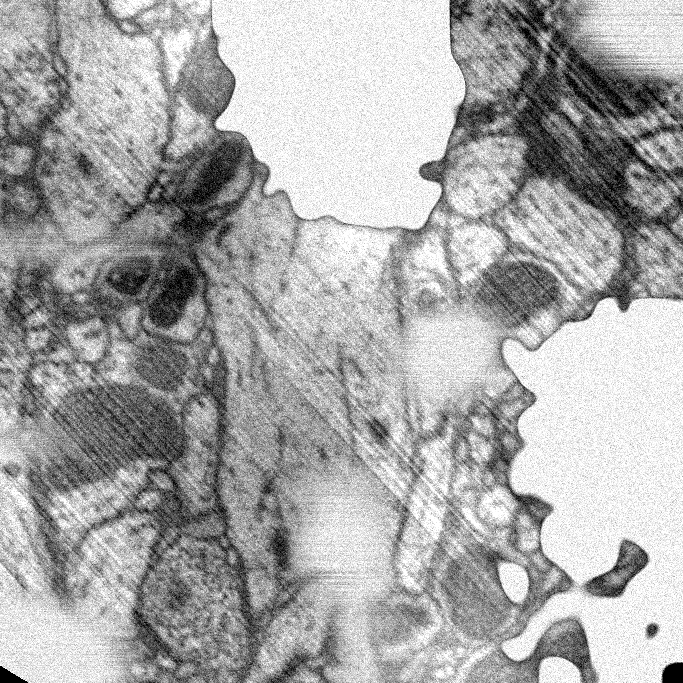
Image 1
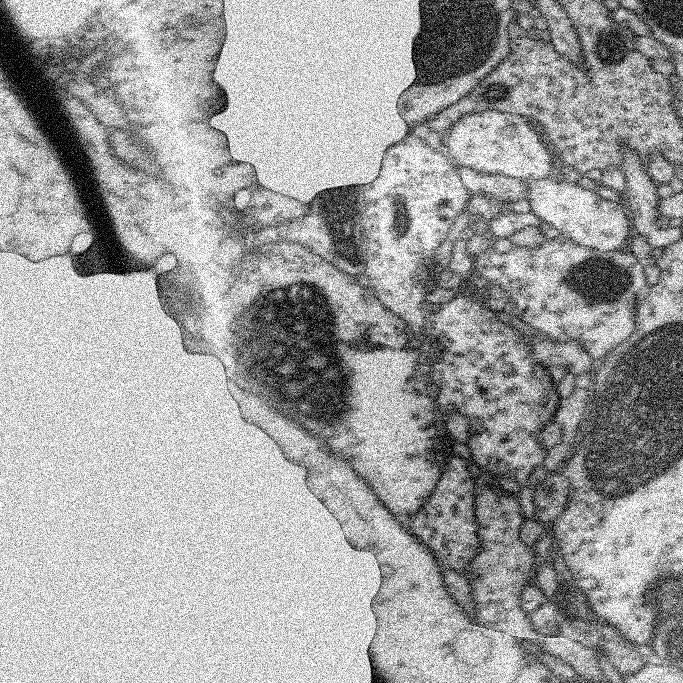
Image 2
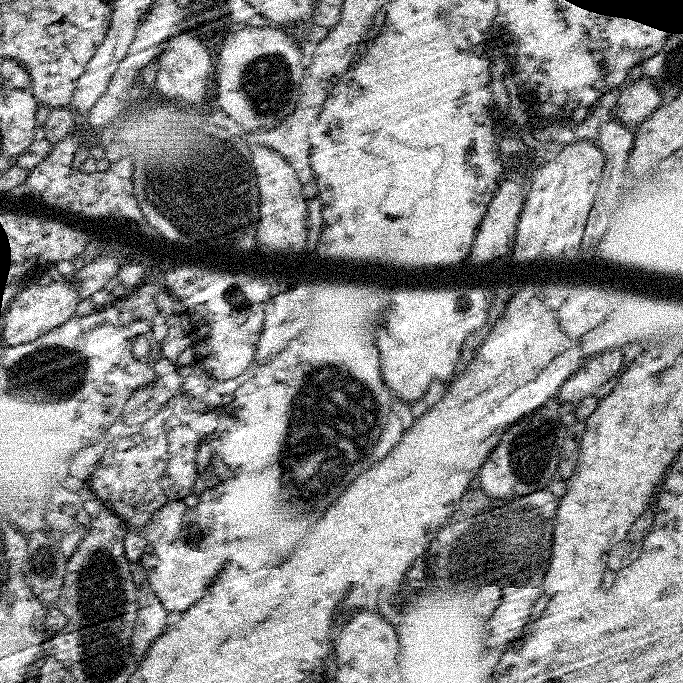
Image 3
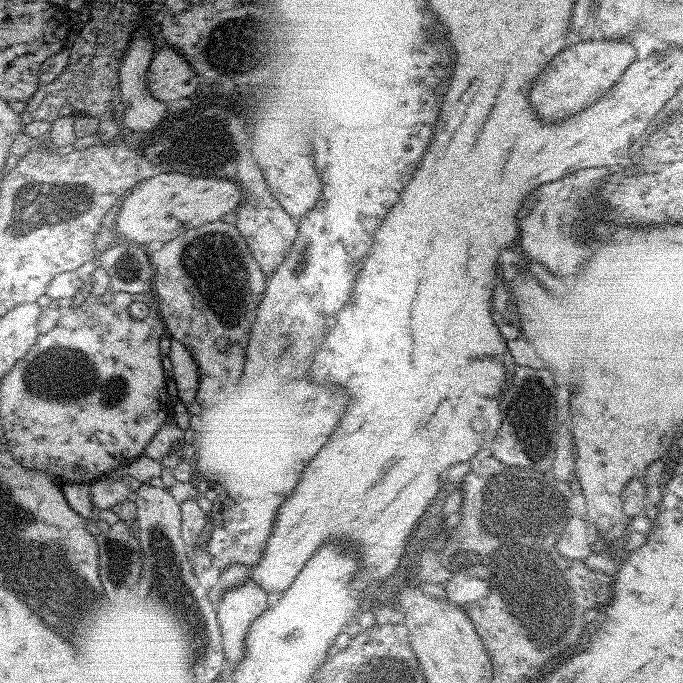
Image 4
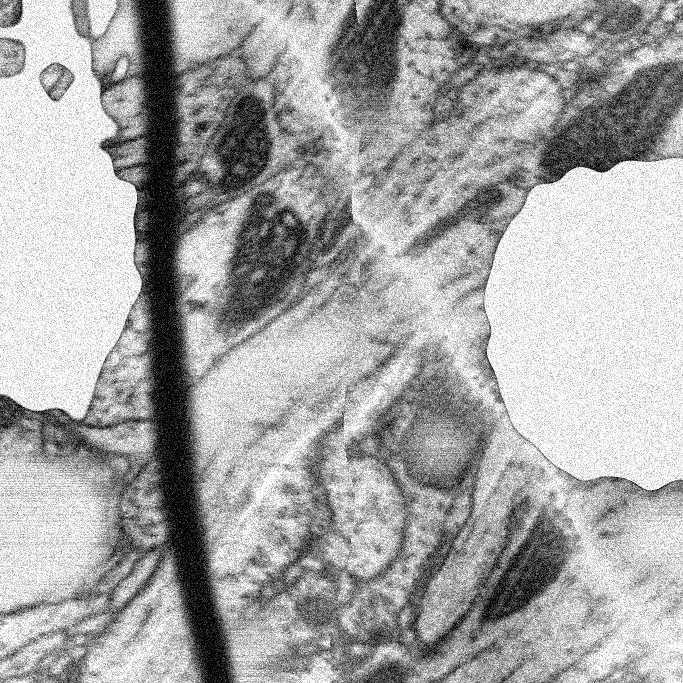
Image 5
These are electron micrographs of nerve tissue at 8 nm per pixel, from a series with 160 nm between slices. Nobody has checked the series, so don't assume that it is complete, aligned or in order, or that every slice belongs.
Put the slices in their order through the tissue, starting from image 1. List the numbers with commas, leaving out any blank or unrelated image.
1, 4, 3, 2, 5

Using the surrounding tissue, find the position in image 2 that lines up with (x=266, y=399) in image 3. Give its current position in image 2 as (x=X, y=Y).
(x=368, y=330)

